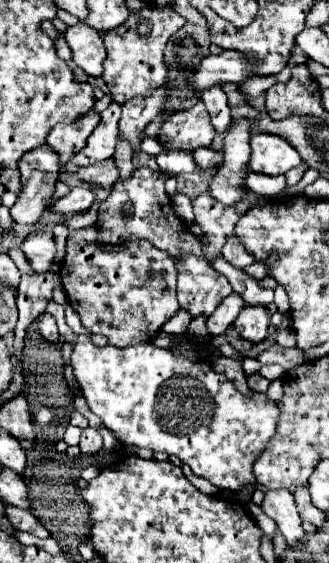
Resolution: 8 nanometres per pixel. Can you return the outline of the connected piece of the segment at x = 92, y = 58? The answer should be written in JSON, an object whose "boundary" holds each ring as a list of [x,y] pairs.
{"boundary":[[[79,22],[65,32],[65,40],[73,50],[73,62],[83,68],[89,76],[99,78],[103,74],[105,46],[97,30]]]}

